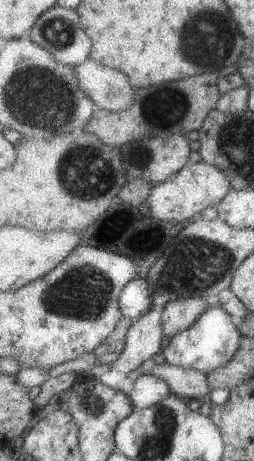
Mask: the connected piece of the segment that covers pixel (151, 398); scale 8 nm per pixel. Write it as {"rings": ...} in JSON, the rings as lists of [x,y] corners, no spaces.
{"rings":[[[143,374],[135,380],[130,397],[135,409],[145,409],[161,403],[171,394],[171,387],[167,385],[167,381],[163,381],[157,375]]]}

